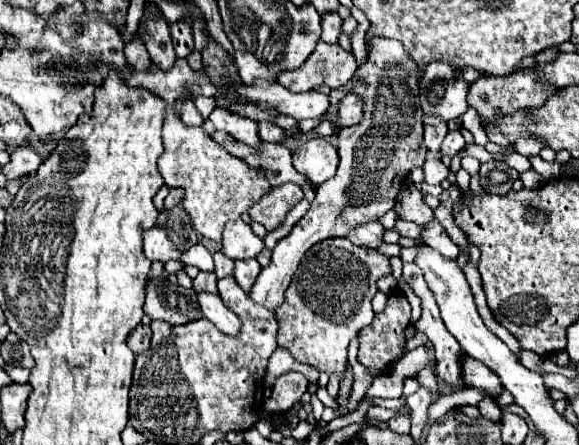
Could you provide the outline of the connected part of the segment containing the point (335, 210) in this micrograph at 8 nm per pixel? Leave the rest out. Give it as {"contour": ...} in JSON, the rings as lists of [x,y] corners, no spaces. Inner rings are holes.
{"contour":[[[372,40],[368,64],[358,68],[356,78],[366,82],[366,86],[354,88],[354,92],[366,100],[366,116],[362,122],[338,132],[340,164],[336,176],[316,188],[310,210],[298,220],[292,232],[276,244],[272,262],[262,268],[256,278],[248,296],[266,310],[276,310],[282,304],[292,274],[310,246],[326,238],[346,236],[360,224],[380,220],[394,206],[402,180],[412,168],[424,164],[426,146],[422,144],[424,124],[422,110],[418,108],[418,74],[416,64],[406,56],[402,44],[398,44],[398,40]]]}

